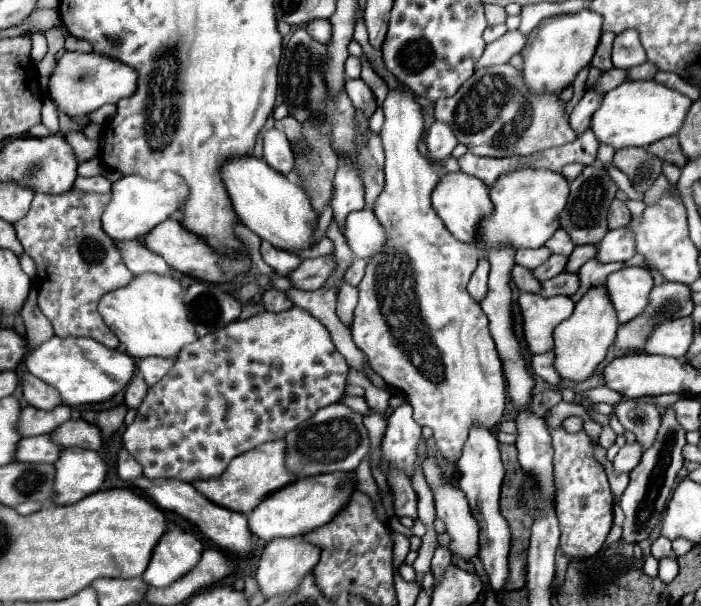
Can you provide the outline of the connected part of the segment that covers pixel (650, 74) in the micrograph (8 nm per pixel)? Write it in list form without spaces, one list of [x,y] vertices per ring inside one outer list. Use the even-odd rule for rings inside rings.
[[[644,62],[640,66],[634,66],[634,68],[628,68],[628,76],[632,80],[650,80],[654,78],[658,72],[658,66],[652,64],[652,62]]]

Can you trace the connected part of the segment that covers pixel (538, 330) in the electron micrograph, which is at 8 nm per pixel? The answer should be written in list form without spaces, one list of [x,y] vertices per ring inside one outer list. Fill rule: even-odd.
[[[520,294],[524,318],[524,336],[532,354],[544,354],[554,348],[554,328],[572,316],[574,302],[566,296],[544,298],[540,294]]]

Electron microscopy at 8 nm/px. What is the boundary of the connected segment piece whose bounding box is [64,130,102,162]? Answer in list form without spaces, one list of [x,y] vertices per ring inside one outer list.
[[[70,130],[64,134],[64,138],[74,148],[74,156],[78,162],[84,162],[84,160],[98,156],[100,146],[102,146],[100,140],[88,140],[80,130]]]

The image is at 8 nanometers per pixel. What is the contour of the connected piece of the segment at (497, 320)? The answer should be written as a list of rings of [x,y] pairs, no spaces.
[[[502,244],[500,248],[490,248],[488,250],[488,260],[490,260],[490,278],[488,278],[488,294],[486,298],[480,302],[484,314],[490,320],[490,334],[496,342],[500,360],[502,360],[502,368],[504,368],[504,376],[506,376],[506,390],[510,396],[510,402],[514,406],[514,412],[532,412],[530,410],[530,400],[532,400],[532,390],[534,390],[534,376],[532,372],[528,372],[526,360],[522,356],[520,350],[520,340],[514,334],[514,320],[512,320],[512,290],[510,290],[510,278],[512,278],[512,268],[514,268],[514,254],[516,248],[510,244]]]

